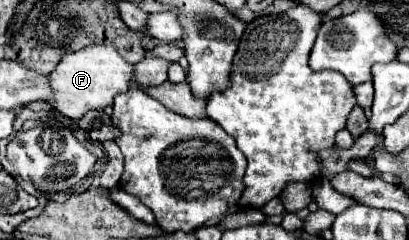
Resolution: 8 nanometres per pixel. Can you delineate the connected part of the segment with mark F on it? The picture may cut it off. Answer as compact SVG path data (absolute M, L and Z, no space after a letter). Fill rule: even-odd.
M114 42L86 46L78 52L66 54L62 62L56 66L56 70L50 72L50 82L54 88L54 102L50 104L64 116L80 120L90 110L104 110L106 106L112 106L114 96L126 92L132 80L134 66L118 54Z

